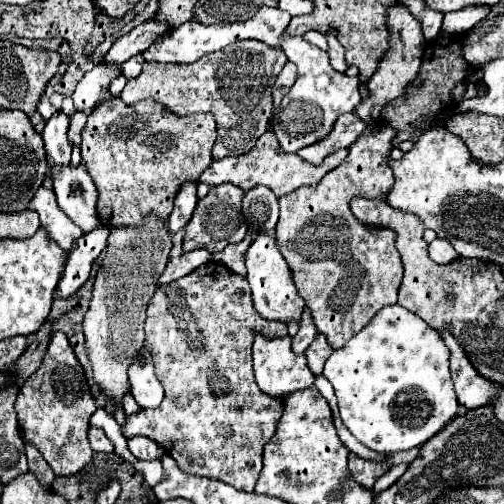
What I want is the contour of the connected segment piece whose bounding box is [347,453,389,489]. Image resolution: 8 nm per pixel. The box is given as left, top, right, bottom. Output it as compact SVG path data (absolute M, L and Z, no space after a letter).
M349 453L349 461L347 461L349 473L351 477L363 485L365 489L371 489L375 485L375 481L389 469L387 465L379 463L379 461L365 461L361 457L357 457L355 453Z

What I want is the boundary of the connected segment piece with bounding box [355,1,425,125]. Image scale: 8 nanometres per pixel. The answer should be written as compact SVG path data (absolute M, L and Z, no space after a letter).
M401 1L397 5L391 5L385 11L385 21L389 25L389 49L379 57L377 71L369 79L367 87L369 87L371 97L361 101L361 105L355 109L355 113L367 125L377 121L385 103L397 99L415 81L419 65L421 65L421 53L425 49L425 39L423 39L423 33L421 33L421 21L417 21L417 17L413 17L413 13L407 9L407 5L403 5Z

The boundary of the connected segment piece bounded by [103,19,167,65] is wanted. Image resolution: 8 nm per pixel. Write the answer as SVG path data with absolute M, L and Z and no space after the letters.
M145 21L141 25L137 25L135 29L131 29L129 33L121 35L119 39L113 41L111 49L103 55L103 63L125 63L127 59L131 59L133 55L143 53L157 37L161 37L167 31L167 25L157 23L157 21Z

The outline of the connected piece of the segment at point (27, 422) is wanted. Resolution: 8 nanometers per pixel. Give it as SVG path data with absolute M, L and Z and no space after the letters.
M55 331L49 339L41 367L25 379L19 387L15 411L25 443L37 447L55 475L73 475L81 471L93 457L93 449L87 441L89 417L97 409L95 399L89 393L89 385L83 367L73 355L73 349L65 333Z

